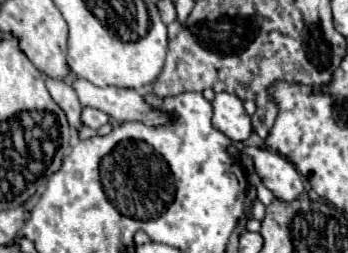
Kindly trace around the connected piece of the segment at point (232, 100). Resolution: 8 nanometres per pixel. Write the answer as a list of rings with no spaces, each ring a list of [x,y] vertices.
[[[217,93],[213,99],[213,117],[211,123],[217,131],[227,135],[231,141],[243,143],[253,133],[251,117],[243,109],[243,103],[237,95]]]

